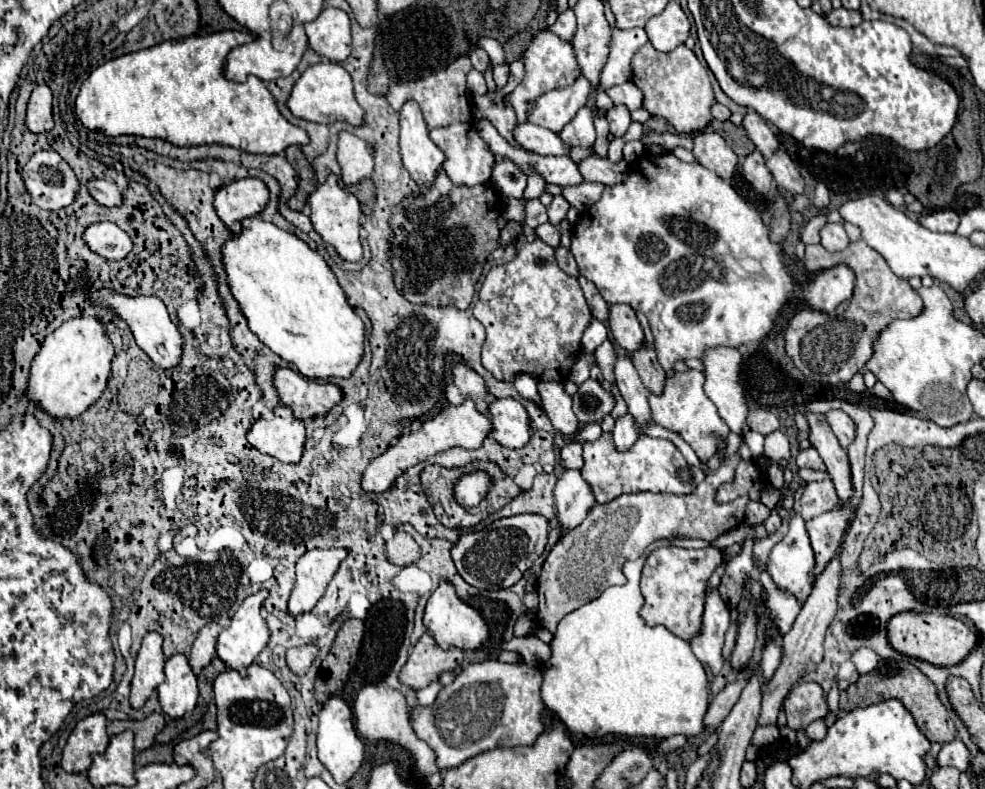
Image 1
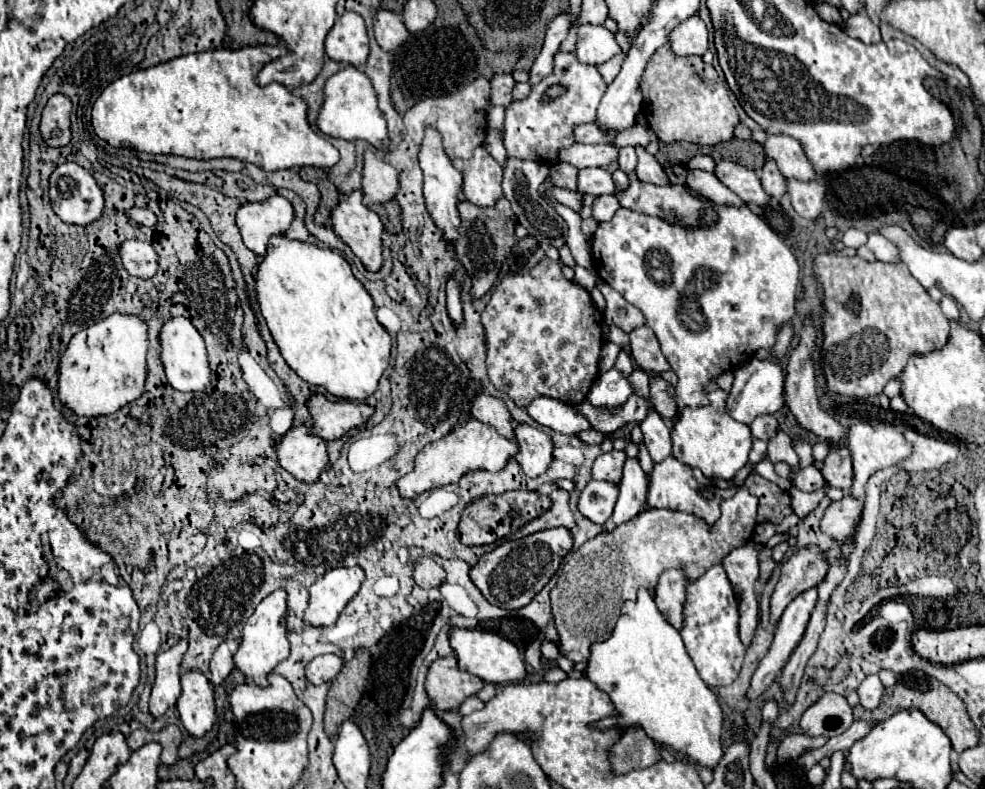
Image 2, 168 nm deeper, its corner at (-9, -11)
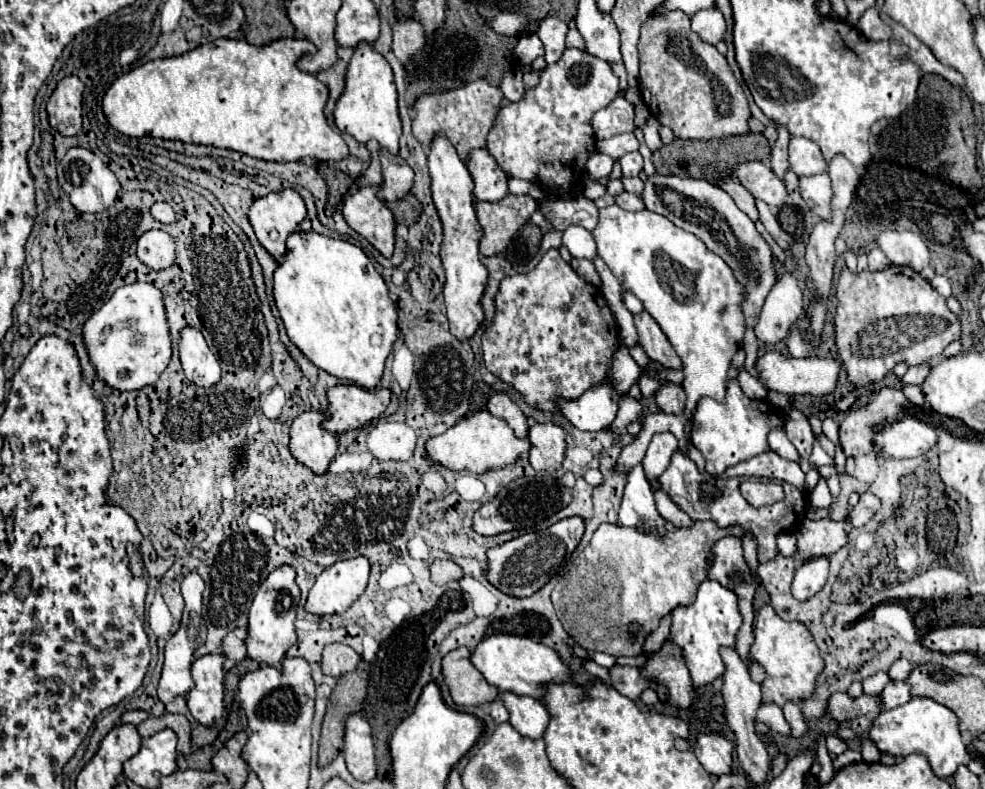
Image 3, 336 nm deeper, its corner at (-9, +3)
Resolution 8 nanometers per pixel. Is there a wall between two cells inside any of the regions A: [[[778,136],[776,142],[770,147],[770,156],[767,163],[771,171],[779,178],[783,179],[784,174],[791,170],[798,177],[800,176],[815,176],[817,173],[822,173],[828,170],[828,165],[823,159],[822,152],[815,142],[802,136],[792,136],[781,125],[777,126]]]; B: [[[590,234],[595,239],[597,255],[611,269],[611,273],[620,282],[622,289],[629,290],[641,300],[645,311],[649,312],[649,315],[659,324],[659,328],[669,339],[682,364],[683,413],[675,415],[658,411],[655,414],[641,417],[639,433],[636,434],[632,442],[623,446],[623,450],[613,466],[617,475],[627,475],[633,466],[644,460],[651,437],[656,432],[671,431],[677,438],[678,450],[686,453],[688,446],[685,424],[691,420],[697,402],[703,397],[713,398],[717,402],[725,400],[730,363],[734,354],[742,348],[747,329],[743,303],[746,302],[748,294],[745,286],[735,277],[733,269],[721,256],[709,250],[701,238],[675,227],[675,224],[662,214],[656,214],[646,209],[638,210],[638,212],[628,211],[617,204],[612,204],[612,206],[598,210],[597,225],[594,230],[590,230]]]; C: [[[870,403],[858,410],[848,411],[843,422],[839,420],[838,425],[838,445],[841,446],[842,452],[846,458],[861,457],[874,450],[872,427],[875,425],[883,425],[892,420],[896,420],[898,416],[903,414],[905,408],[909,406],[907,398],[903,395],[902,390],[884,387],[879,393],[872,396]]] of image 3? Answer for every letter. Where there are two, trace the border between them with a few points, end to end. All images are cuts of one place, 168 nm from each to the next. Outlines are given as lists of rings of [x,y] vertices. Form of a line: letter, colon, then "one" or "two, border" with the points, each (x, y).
A: two, border (790, 135), (787, 143), (787, 158), (790, 169)
B: one
C: one

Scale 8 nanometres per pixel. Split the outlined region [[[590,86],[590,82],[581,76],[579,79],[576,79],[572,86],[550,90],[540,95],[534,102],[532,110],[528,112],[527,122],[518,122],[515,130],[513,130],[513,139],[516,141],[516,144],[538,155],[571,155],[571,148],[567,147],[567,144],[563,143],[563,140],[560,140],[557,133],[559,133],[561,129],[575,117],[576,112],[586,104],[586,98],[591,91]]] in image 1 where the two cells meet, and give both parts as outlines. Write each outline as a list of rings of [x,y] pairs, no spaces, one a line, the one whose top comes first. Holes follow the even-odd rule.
[[[581,76],[572,86],[547,91],[534,102],[527,122],[559,133],[586,104],[590,86],[590,82]]]
[[[532,122],[516,124],[513,130],[513,139],[517,145],[524,147],[529,152],[543,156],[571,155],[571,148],[560,140],[558,134],[548,129],[543,129]]]

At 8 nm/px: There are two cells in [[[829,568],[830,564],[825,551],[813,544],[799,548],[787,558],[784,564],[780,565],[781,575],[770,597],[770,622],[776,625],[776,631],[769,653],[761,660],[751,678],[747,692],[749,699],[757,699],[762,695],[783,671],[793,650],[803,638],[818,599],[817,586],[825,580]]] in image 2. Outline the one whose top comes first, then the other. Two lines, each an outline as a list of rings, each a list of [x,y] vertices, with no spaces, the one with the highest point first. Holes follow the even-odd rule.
[[[813,544],[799,548],[787,558],[780,565],[781,575],[770,597],[770,622],[777,625],[785,607],[801,592],[819,586],[829,568],[825,551]]]
[[[813,587],[798,594],[798,597],[795,597],[795,599],[785,607],[785,611],[783,611],[783,615],[776,625],[776,631],[769,653],[761,660],[751,678],[750,687],[747,692],[749,699],[757,699],[757,697],[762,695],[767,688],[770,687],[773,681],[777,680],[778,675],[783,671],[785,664],[789,660],[789,657],[791,657],[793,650],[795,650],[801,638],[803,638],[803,633],[805,633],[807,623],[809,623],[817,599],[818,588]]]

